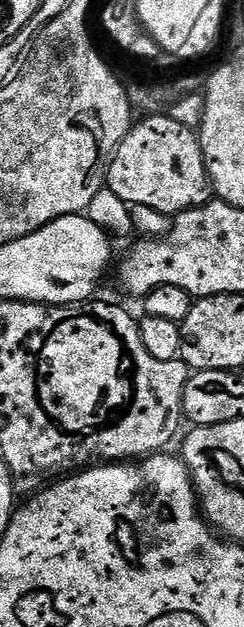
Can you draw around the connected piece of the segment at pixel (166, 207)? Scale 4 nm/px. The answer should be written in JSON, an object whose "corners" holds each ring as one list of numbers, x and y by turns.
{"corners":[[170,115,144,116,140,121,143,121,140,125,139,122,132,124,125,139,113,150,111,166,107,169,106,188,111,189,115,195,121,195,121,199,125,199,127,205,140,205,143,209,152,209,155,213,168,215,196,209,212,200,211,180,207,177,203,149,199,145,196,130,177,123]]}

